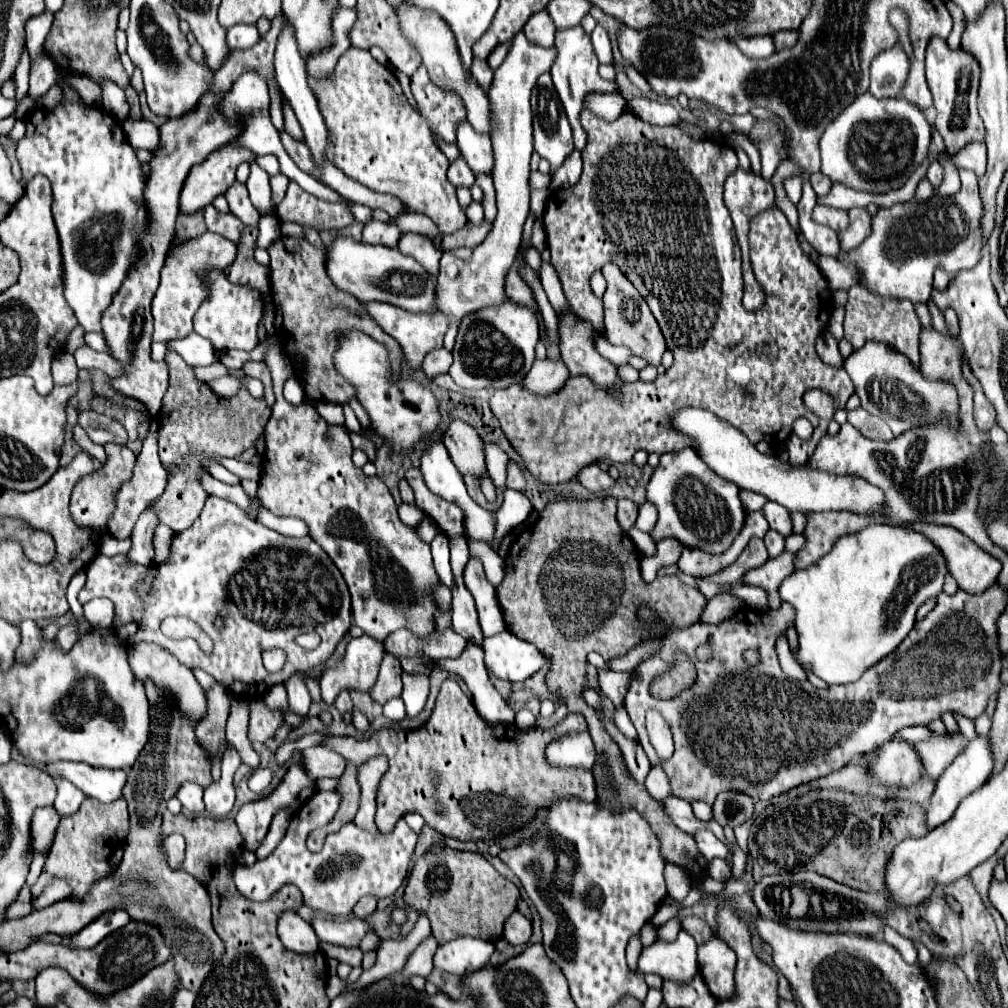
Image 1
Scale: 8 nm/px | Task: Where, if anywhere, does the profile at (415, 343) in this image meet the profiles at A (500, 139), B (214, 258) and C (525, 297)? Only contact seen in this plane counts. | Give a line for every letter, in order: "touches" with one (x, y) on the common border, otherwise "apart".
A: touches (442, 311)
B: apart
C: apart

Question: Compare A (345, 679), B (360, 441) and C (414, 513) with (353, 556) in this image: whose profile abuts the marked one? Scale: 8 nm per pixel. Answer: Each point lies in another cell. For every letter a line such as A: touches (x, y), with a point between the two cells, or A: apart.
A: touches (374, 639)
B: touches (349, 440)
C: touches (401, 520)

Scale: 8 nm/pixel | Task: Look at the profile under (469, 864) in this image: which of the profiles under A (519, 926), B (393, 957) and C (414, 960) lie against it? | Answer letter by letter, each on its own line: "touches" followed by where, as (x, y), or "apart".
A: touches (503, 923)
B: touches (428, 919)
C: touches (435, 938)

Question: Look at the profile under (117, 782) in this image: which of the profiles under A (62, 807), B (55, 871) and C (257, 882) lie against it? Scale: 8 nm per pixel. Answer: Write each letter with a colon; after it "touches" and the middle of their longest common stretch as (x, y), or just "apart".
A: touches (72, 784)
B: touches (103, 802)
C: apart

